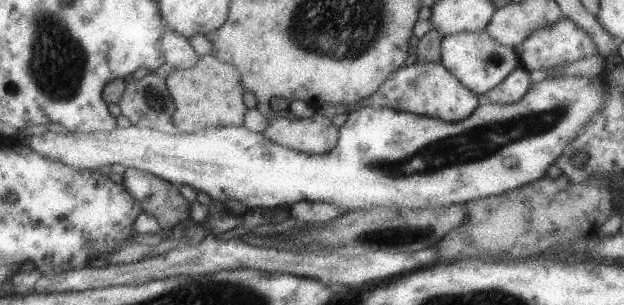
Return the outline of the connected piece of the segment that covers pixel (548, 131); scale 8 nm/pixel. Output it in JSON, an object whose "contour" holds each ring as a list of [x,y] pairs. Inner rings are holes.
{"contour":[[[603,73],[591,78],[551,76],[530,84],[529,90],[513,104],[493,104],[482,100],[467,118],[459,122],[443,122],[431,116],[419,116],[395,108],[360,107],[350,112],[343,126],[338,127],[335,146],[325,154],[313,156],[275,144],[262,133],[247,130],[243,125],[204,128],[189,134],[167,134],[133,125],[126,128],[116,126],[109,132],[86,133],[69,133],[52,128],[41,135],[25,135],[18,140],[39,156],[73,168],[106,170],[111,164],[121,164],[125,169],[142,170],[178,187],[182,184],[191,186],[196,191],[208,194],[211,202],[237,200],[247,210],[288,208],[290,204],[301,200],[327,202],[345,211],[377,207],[425,210],[498,195],[545,177],[547,168],[563,154],[565,146],[601,108],[605,98],[605,83]],[[509,157],[517,161],[515,166],[503,164],[503,159]]]}

